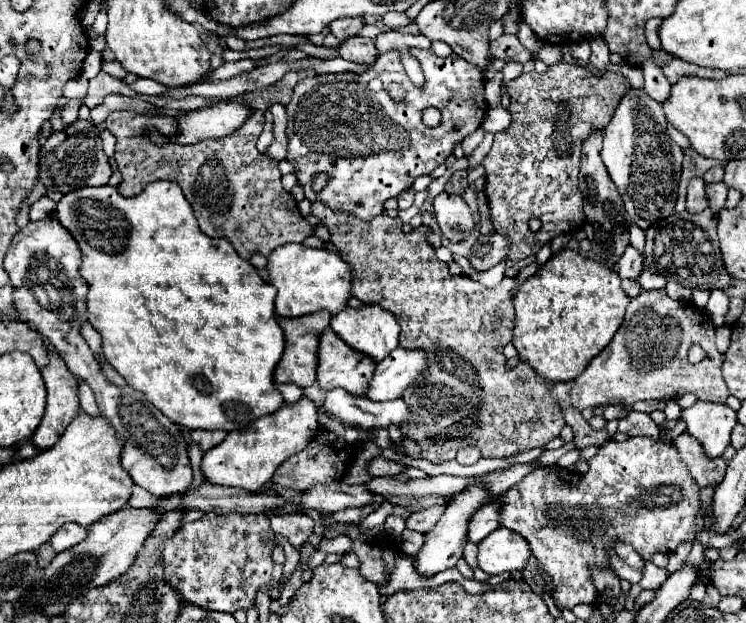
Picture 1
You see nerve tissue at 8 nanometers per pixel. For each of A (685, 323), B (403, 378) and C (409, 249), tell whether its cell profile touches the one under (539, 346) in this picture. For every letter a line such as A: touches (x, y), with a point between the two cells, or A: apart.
A: touches (606, 345)
B: apart
C: touches (514, 316)

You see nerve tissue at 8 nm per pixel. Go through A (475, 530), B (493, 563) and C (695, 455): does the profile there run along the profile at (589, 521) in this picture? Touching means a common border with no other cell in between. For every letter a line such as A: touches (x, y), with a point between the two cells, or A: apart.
A: touches (500, 510)
B: touches (519, 535)
C: touches (685, 465)

